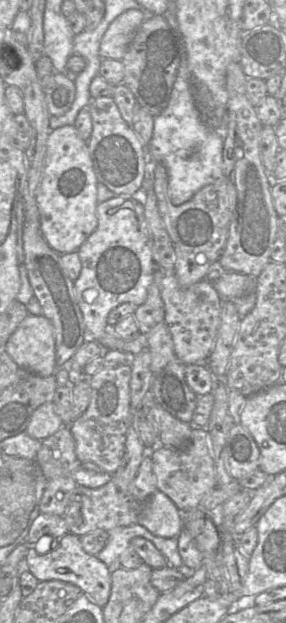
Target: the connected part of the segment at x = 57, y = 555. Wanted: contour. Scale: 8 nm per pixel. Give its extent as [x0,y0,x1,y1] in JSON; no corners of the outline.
[25,533,115,607]

